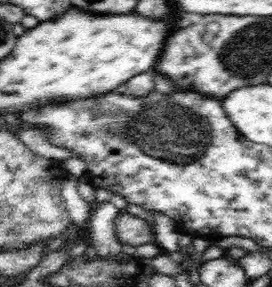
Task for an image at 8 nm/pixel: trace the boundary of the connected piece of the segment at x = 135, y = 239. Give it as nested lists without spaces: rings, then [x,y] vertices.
[[[122,212],[115,218],[114,234],[116,240],[127,247],[138,247],[154,243],[153,228],[149,228],[143,220]]]

